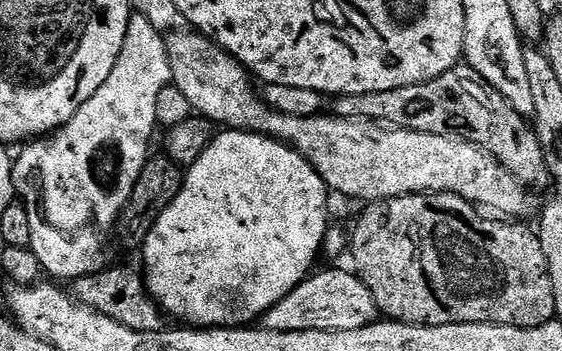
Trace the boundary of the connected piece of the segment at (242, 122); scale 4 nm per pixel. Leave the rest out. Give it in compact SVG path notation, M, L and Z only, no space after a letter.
M179 29L169 32L165 40L173 86L178 87L184 97L188 97L188 105L192 105L195 113L210 120L211 124L218 126L219 123L219 128L222 129L269 135L272 139L287 143L314 166L333 194L335 191L346 199L366 199L367 204L372 204L380 199L395 199L405 195L445 193L460 197L479 209L497 213L502 217L522 217L518 215L526 211L527 188L523 187L520 181L516 181L516 177L512 177L512 173L508 173L508 169L504 169L504 165L500 165L496 157L492 157L474 143L453 137L391 129L389 126L374 123L371 119L342 119L333 113L312 117L288 117L288 113L280 113L266 103L259 88L258 91L254 88L256 83L250 72L207 35L200 35L193 29Z

